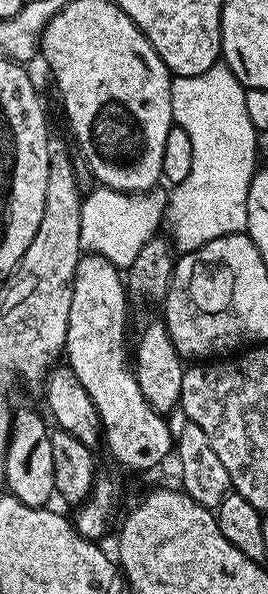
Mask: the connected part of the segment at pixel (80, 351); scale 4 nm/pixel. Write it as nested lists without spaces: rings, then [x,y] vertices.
[[[82,254],[73,278],[73,300],[63,355],[75,377],[83,381],[83,389],[87,389],[101,416],[103,443],[104,446],[109,446],[114,461],[133,471],[149,471],[152,467],[159,466],[168,455],[170,458],[175,447],[175,435],[174,432],[169,432],[170,420],[147,405],[147,397],[143,397],[139,389],[130,356],[129,359],[125,356],[125,303],[127,304],[127,283],[118,267],[102,255]]]

